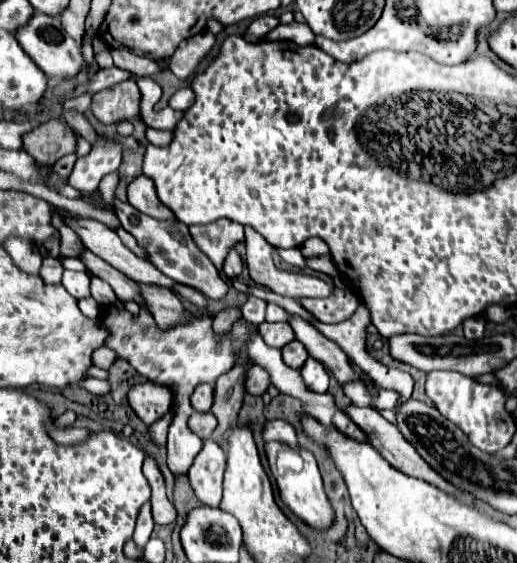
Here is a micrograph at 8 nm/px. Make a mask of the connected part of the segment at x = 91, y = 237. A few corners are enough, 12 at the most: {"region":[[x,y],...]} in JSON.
{"region":[[98,220],[66,222],[84,246],[138,284],[174,290],[196,308],[206,296],[178,286]]}

